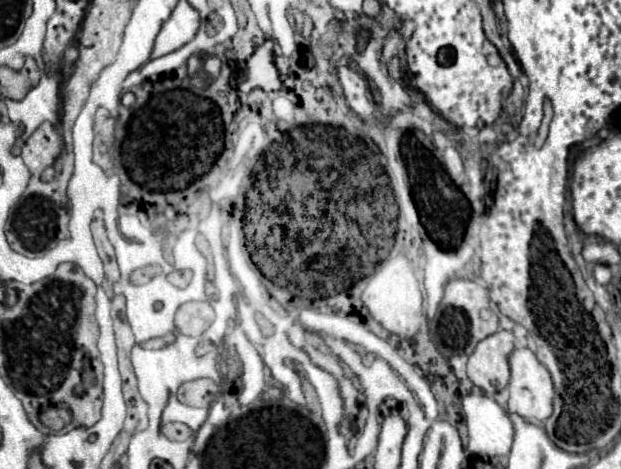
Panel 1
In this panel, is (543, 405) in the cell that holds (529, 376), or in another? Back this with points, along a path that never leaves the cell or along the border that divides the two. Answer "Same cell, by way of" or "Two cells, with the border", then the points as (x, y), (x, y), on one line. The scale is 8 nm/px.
Same cell, by way of (538, 391)

